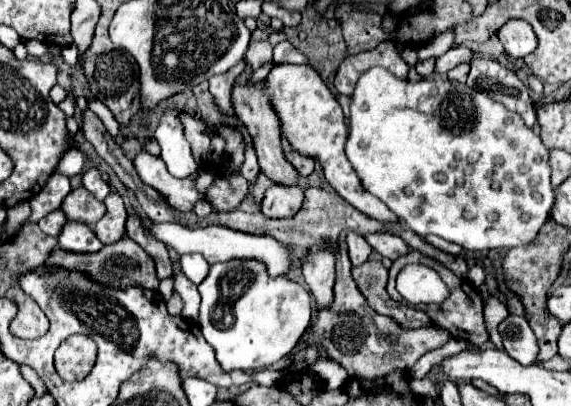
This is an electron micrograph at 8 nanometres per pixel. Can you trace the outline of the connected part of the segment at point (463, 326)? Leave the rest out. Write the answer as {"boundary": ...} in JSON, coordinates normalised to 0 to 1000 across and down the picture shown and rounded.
{"boundary":[[[720,616],[713,631],[695,635],[695,640],[688,645],[688,655],[681,660],[681,700],[678,700],[678,719],[681,719],[681,729],[685,729],[688,739],[695,739],[695,744],[702,739],[699,719],[692,714],[692,685],[695,685],[695,675],[702,670],[702,660],[706,660],[709,650],[723,650],[723,645],[737,645],[737,650],[758,660],[758,665],[772,680],[772,690],[783,700],[783,709],[786,709],[786,734],[783,734],[776,749],[751,749],[751,754],[748,754],[748,773],[751,773],[755,793],[758,793],[762,803],[776,808],[776,813],[804,818],[807,828],[821,833],[832,852],[842,852],[846,842],[853,842],[853,837],[856,837],[856,823],[853,823],[853,813],[849,813],[849,793],[846,793],[846,744],[842,744],[839,719],[835,719],[821,695],[800,685],[790,665],[783,665],[779,655],[765,650],[758,635],[751,635],[751,631],[744,631],[744,626],[730,621],[730,616]]]}

